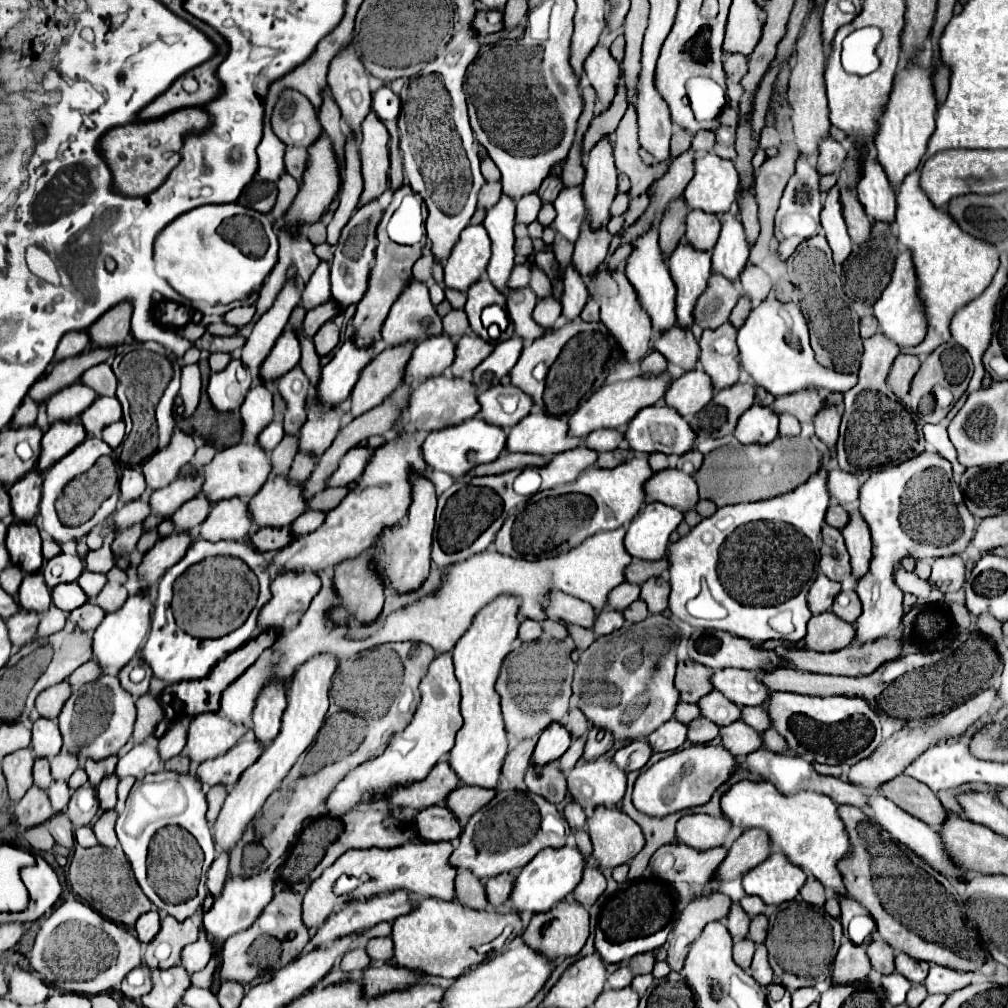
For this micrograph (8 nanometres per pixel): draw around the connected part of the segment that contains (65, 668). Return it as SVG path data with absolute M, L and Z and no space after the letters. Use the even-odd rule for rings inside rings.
M65 628L63 632L51 636L47 640L47 644L53 648L53 658L51 658L47 670L41 674L41 678L37 680L37 684L33 686L33 690L27 698L29 712L33 710L33 698L37 698L37 694L41 690L49 688L53 684L59 684L77 666L91 660L91 638L83 630Z

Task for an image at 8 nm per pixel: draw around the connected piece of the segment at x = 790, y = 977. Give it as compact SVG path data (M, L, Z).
M791 900L773 908L769 916L769 934L765 946L769 950L775 982L783 984L787 990L817 984L819 978L831 972L831 964L837 954L837 942L841 944L841 936L841 922L825 914L825 910L819 906Z

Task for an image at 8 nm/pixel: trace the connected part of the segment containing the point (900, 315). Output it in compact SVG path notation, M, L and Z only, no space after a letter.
M905 250L895 258L895 268L891 272L891 282L881 292L879 300L873 306L873 314L879 322L879 330L893 340L899 348L911 348L917 346L925 338L927 322L923 316L923 310L919 308L919 296L917 296L917 278L911 262L911 254Z

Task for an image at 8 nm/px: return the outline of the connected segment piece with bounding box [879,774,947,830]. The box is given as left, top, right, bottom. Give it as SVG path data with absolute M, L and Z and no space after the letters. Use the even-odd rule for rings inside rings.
M901 774L891 782L885 782L879 792L893 800L899 808L913 814L915 818L927 822L935 830L939 830L939 824L945 820L947 810L941 806L937 796L921 782Z

